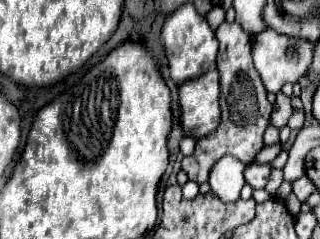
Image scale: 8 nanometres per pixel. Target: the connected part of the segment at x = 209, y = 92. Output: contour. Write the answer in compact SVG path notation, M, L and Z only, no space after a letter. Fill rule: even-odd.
M209 69L199 79L189 79L179 85L181 125L185 135L195 139L209 135L219 127L221 105L219 105L219 71Z

